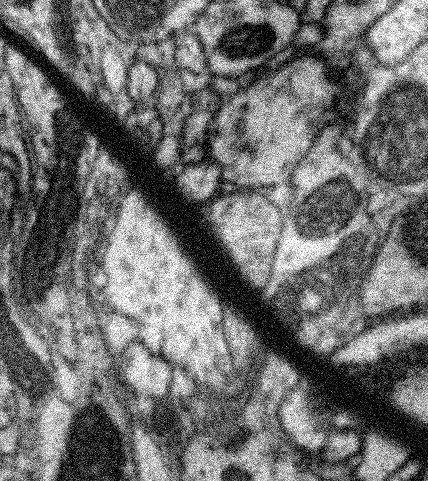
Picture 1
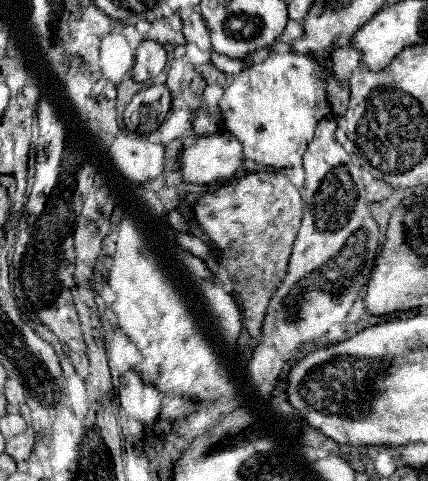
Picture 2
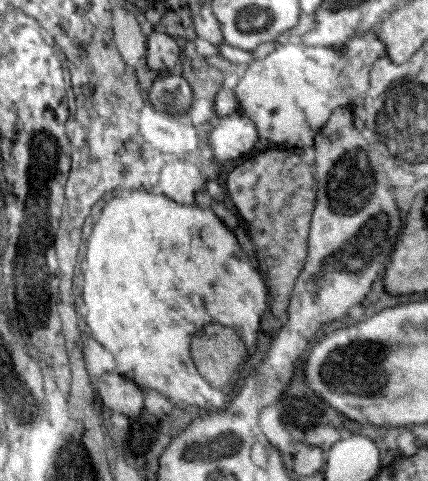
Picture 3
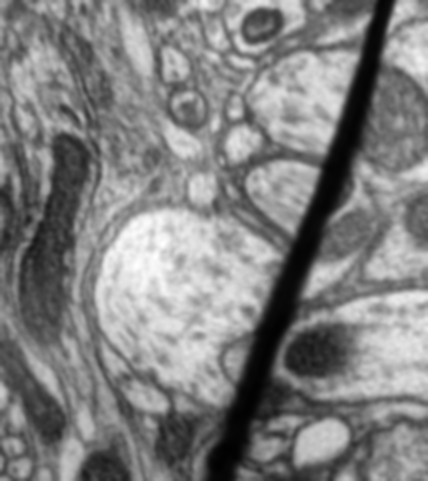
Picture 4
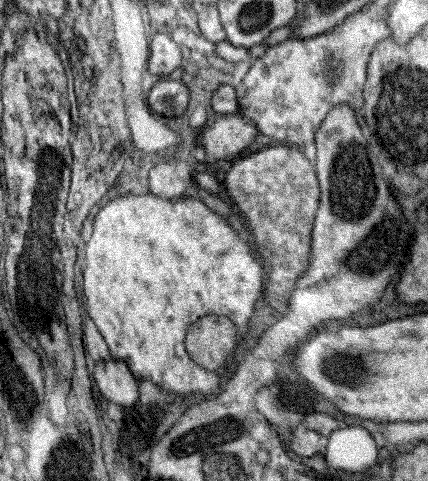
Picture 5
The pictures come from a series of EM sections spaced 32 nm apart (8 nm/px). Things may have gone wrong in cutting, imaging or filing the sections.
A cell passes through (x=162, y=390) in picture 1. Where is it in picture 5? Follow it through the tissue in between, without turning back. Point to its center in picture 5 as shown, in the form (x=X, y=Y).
(x=117, y=383)

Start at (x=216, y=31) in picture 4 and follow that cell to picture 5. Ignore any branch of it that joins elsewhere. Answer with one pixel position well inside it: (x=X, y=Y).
(x=210, y=21)

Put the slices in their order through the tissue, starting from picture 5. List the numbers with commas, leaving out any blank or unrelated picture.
5, 4, 3, 2, 1

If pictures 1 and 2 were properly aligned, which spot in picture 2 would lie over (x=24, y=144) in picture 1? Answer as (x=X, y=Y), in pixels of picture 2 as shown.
(x=27, y=162)

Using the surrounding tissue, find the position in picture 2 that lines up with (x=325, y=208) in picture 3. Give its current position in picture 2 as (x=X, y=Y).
(x=310, y=226)

